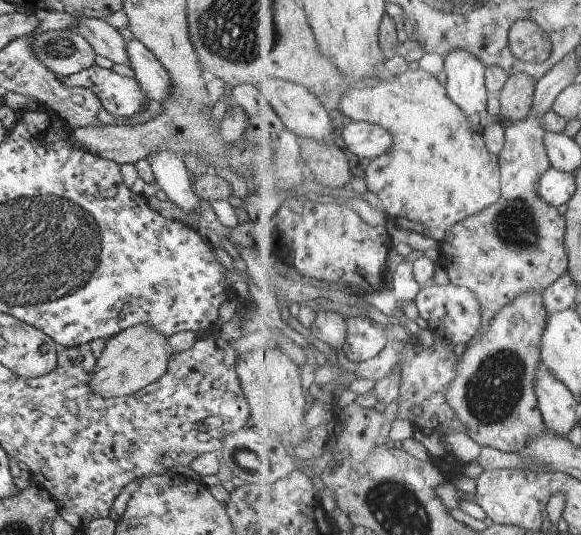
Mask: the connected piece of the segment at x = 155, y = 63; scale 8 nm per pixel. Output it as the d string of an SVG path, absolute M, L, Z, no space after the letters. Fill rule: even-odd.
M138 40L124 42L128 66L133 70L133 78L141 88L147 101L164 101L172 87L170 78L159 61Z

